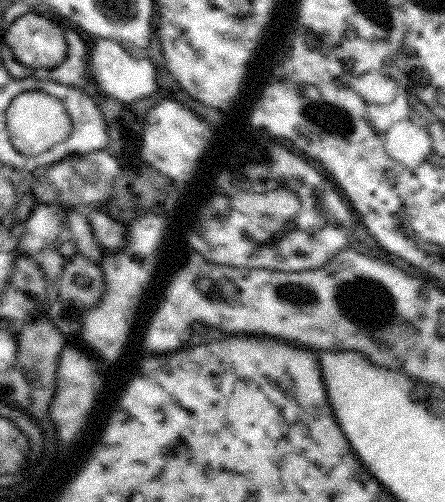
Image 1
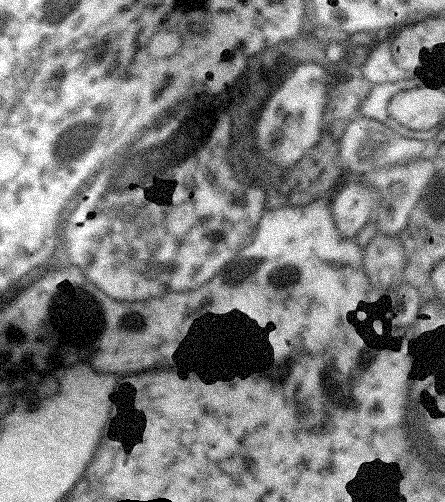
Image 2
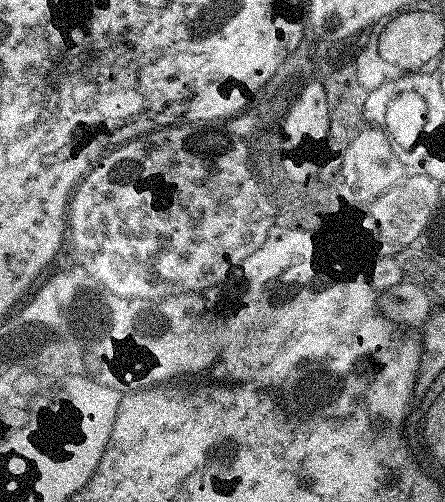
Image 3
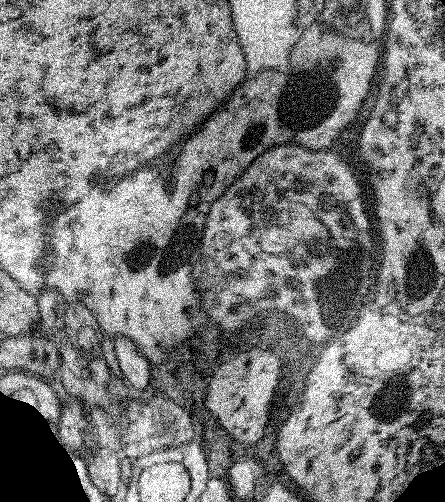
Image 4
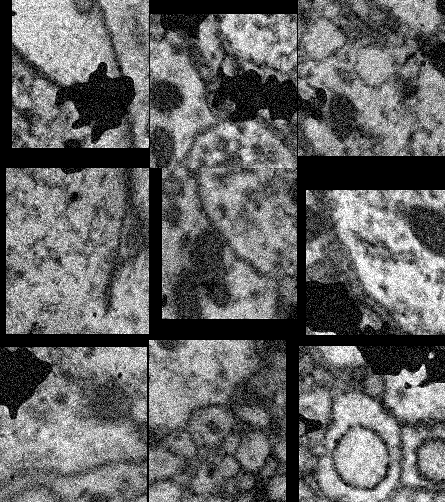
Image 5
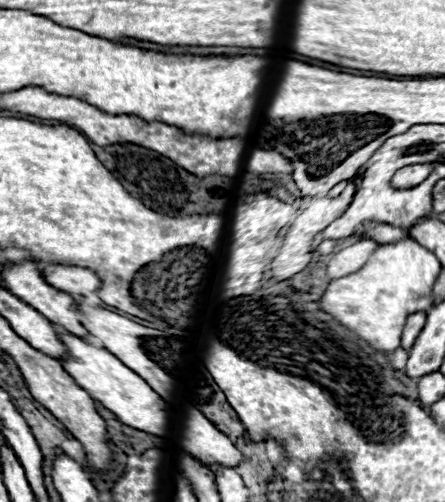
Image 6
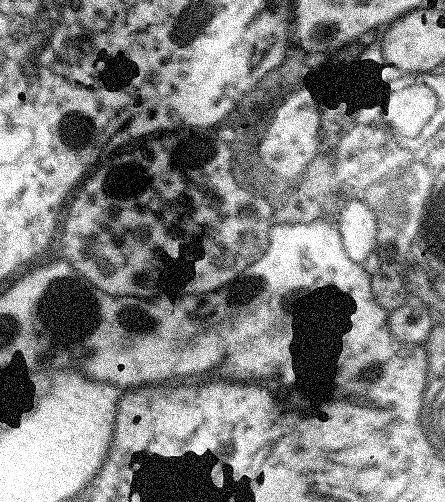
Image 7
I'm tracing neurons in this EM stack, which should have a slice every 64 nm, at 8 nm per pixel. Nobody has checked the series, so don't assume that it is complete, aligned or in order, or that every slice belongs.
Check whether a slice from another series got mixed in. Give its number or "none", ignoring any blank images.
6

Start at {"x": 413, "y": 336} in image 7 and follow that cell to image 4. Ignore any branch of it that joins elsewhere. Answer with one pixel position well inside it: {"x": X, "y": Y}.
{"x": 51, "y": 305}

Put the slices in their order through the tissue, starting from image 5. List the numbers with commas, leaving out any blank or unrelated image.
5, 1, 4, 2, 7, 3

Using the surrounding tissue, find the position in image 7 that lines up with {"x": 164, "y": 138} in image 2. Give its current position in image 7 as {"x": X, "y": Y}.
{"x": 153, "y": 159}

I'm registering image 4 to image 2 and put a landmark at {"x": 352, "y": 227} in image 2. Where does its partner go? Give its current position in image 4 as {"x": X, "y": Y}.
{"x": 118, "y": 340}

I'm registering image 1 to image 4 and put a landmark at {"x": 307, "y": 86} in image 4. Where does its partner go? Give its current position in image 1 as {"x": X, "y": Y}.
{"x": 370, "y": 316}

